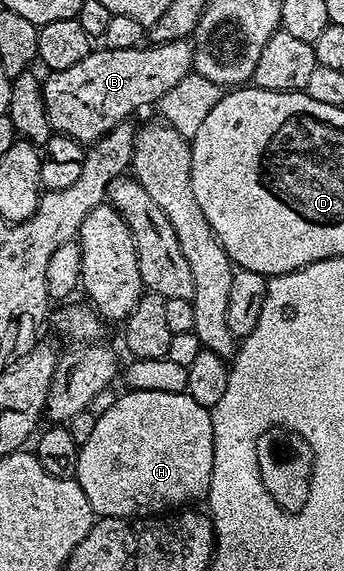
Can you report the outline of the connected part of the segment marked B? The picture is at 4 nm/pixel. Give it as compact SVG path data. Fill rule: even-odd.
M188 40L171 41L162 45L142 44L135 49L94 48L75 67L55 69L44 78L41 98L47 111L49 126L62 137L70 137L82 143L98 141L105 137L119 123L130 120L136 109L144 105L156 106L179 79L186 77L193 69L193 47Z

